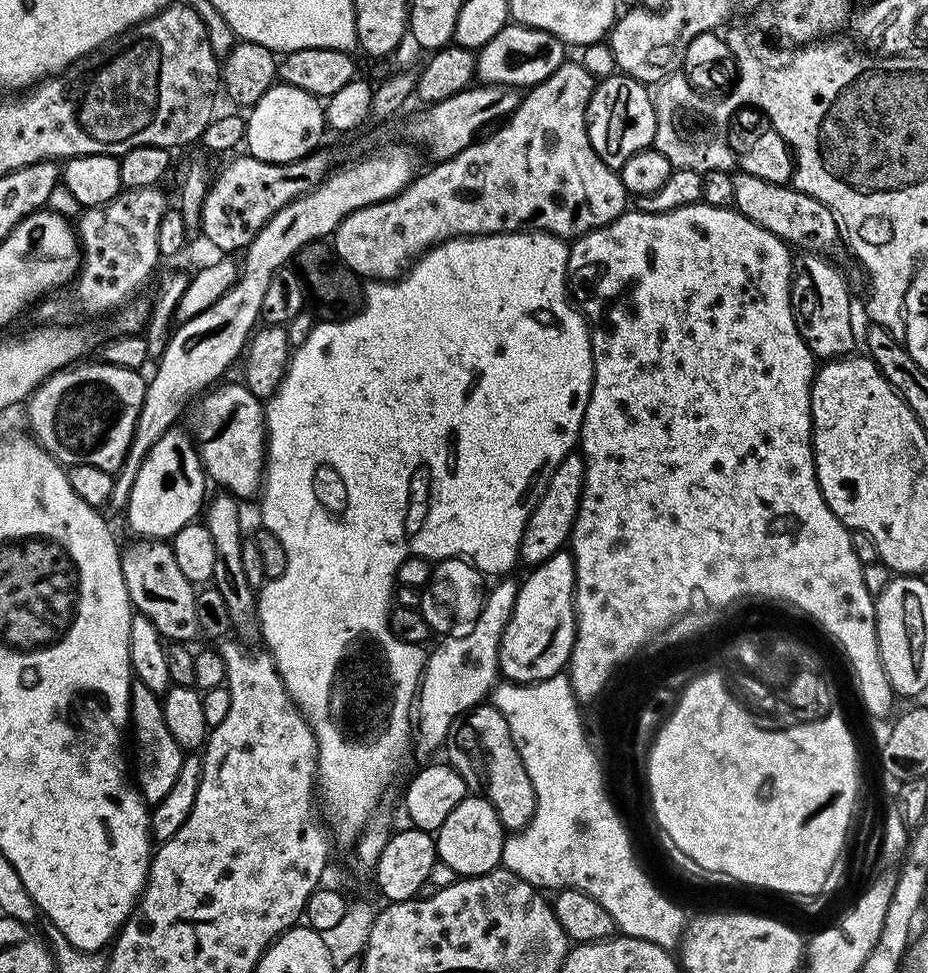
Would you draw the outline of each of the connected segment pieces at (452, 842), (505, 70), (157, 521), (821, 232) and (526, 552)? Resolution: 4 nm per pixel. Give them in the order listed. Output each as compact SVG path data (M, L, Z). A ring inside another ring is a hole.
M482 794L465 795L458 806L448 809L442 826L436 829L436 855L439 863L457 877L481 876L501 867L500 859L506 839L506 829L494 806Z
M509 22L486 46L482 46L476 52L475 79L480 84L500 84L504 88L519 88L531 90L541 84L558 66L566 62L566 45L554 34L546 30L531 28L525 24Z
M169 430L154 442L150 454L142 462L142 470L138 470L138 478L134 478L134 486L130 490L128 507L128 524L140 538L171 538L176 535L182 526L193 523L205 503L204 484L206 485L206 473L203 467L198 466L198 453L196 445L187 435Z
M737 171L733 175L734 207L746 218L750 218L758 226L770 230L778 239L795 246L800 250L815 249L820 254L832 254L836 243L841 243L840 227L836 225L836 216L818 198L800 192L797 188L783 184L762 182L762 178L754 178L754 174Z
M579 451L568 453L562 462L558 462L555 470L546 477L544 493L540 501L528 513L528 520L524 523L524 533L520 539L519 559L535 566L546 562L551 556L556 555L569 543L572 527L578 514L580 495L584 492L584 458Z

